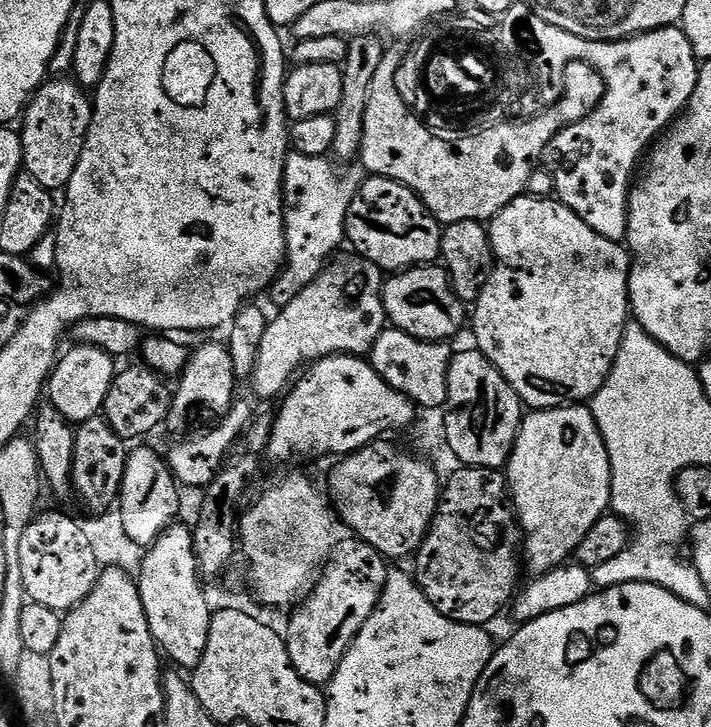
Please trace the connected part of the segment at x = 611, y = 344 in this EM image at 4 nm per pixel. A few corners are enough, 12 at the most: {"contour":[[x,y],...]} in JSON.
{"contour":[[559,199],[492,217],[475,347],[529,409],[591,401],[623,243]]}

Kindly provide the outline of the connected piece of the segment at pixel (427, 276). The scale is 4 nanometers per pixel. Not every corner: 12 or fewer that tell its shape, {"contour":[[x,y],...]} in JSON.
{"contour":[[440,266],[383,281],[391,327],[452,342],[465,301]]}

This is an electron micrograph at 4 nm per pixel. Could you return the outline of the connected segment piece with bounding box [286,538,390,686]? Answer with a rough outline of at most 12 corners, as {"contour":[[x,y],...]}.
{"contour":[[341,539],[288,620],[290,662],[326,686],[374,614],[389,561]]}

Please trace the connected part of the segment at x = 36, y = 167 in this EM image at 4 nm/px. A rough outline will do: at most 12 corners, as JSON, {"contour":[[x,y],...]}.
{"contour":[[68,78],[40,85],[19,129],[23,171],[67,189],[94,104]]}

